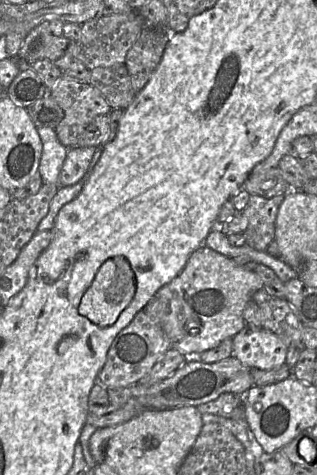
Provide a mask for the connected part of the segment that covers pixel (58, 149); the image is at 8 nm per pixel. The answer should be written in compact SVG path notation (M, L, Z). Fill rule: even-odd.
M38 127L37 131L43 146L38 168L43 184L62 187L78 183L86 174L98 147L68 149L59 141L54 129Z

